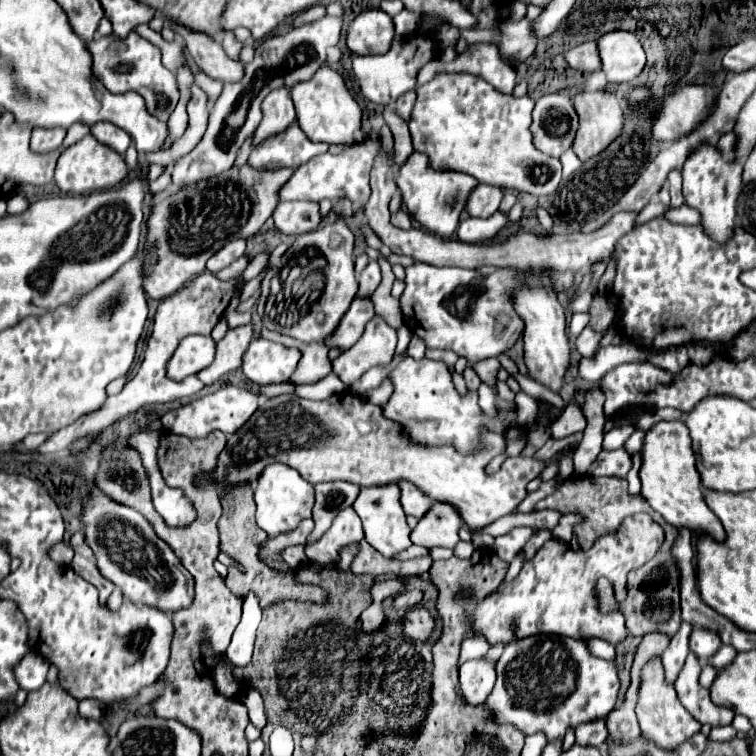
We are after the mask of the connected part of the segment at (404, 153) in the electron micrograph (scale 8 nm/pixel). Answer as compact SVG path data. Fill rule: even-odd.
M386 106L384 110L384 120L388 124L394 140L395 162L399 168L413 152L412 139L409 132L408 124L403 122L402 125L394 125L392 122L393 113Z

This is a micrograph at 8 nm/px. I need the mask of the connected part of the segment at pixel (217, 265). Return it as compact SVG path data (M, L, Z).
M234 240L230 244L226 244L220 252L216 252L210 260L208 260L208 270L212 274L220 272L222 268L230 266L234 260L238 260L246 250L246 240Z

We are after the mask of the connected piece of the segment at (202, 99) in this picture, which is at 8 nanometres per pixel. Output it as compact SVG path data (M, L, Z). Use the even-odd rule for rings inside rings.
M196 84L192 86L192 100L188 102L188 116L190 116L190 124L186 128L186 132L168 148L168 150L160 150L148 153L146 163L154 163L162 166L174 166L176 160L180 160L182 156L186 156L204 136L206 128L208 128L208 96L202 88L198 88Z

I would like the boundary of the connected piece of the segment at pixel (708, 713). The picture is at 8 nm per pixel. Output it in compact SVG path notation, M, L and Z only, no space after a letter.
M690 654L686 658L684 668L678 674L676 680L676 692L682 702L682 706L688 708L688 712L700 722L700 724L710 724L710 726L728 726L734 718L734 712L726 706L716 706L710 700L710 690L702 688L698 684L700 678L700 660Z

